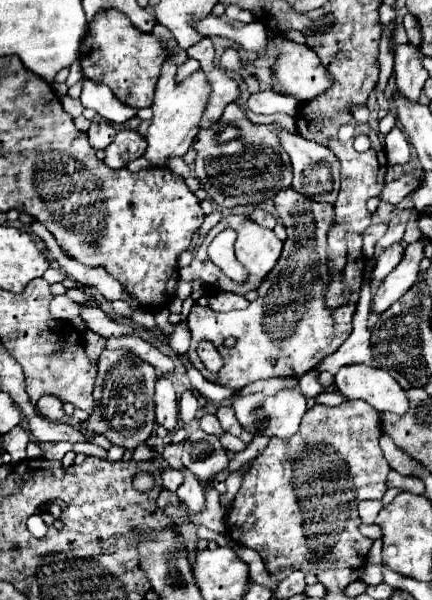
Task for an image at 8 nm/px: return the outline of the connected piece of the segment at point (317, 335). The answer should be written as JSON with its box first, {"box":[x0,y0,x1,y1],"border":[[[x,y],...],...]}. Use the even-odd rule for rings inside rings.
{"box":[188,188,366,390],"border":[[[292,188],[278,192],[274,206],[286,226],[288,240],[284,242],[276,270],[272,270],[272,274],[268,274],[268,278],[260,284],[258,300],[250,302],[246,310],[232,310],[224,314],[198,304],[194,304],[190,310],[188,328],[192,332],[192,344],[188,358],[208,382],[240,390],[260,378],[302,376],[314,370],[328,354],[336,352],[352,332],[352,316],[360,296],[358,290],[362,288],[362,274],[366,266],[366,258],[362,254],[362,236],[350,232],[346,234],[348,266],[344,270],[344,280],[352,288],[348,306],[342,306],[334,312],[324,310],[324,280],[330,278],[326,266],[326,238],[328,228],[334,224],[334,208],[330,204],[314,202]],[[230,336],[236,338],[234,348],[224,346],[224,340]],[[202,340],[212,342],[222,354],[224,366],[218,372],[206,370],[200,356],[196,354],[196,348]]]}

